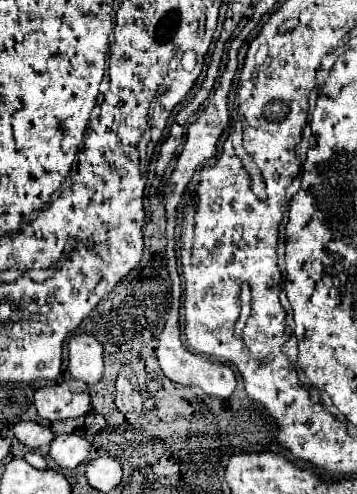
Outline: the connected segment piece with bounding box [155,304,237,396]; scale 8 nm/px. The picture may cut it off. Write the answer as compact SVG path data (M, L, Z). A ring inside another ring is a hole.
M171 304L171 312L167 312L167 324L159 334L159 344L155 354L163 374L181 386L199 386L205 394L211 394L211 396L231 396L237 386L235 374L229 366L207 360L205 356L195 356L183 348L179 340L179 304Z

